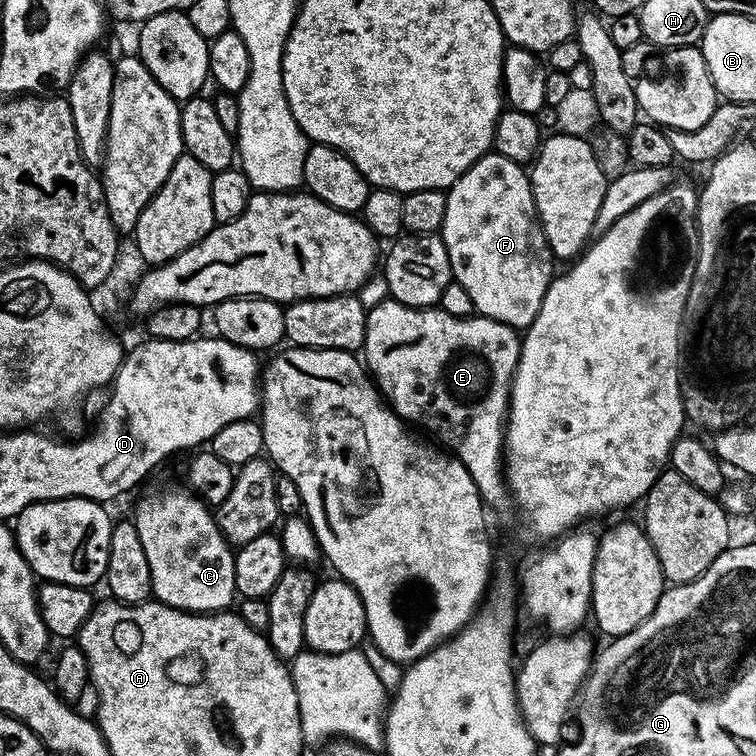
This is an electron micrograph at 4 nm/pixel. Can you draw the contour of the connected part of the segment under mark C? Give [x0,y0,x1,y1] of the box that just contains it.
[134,487,238,612]

